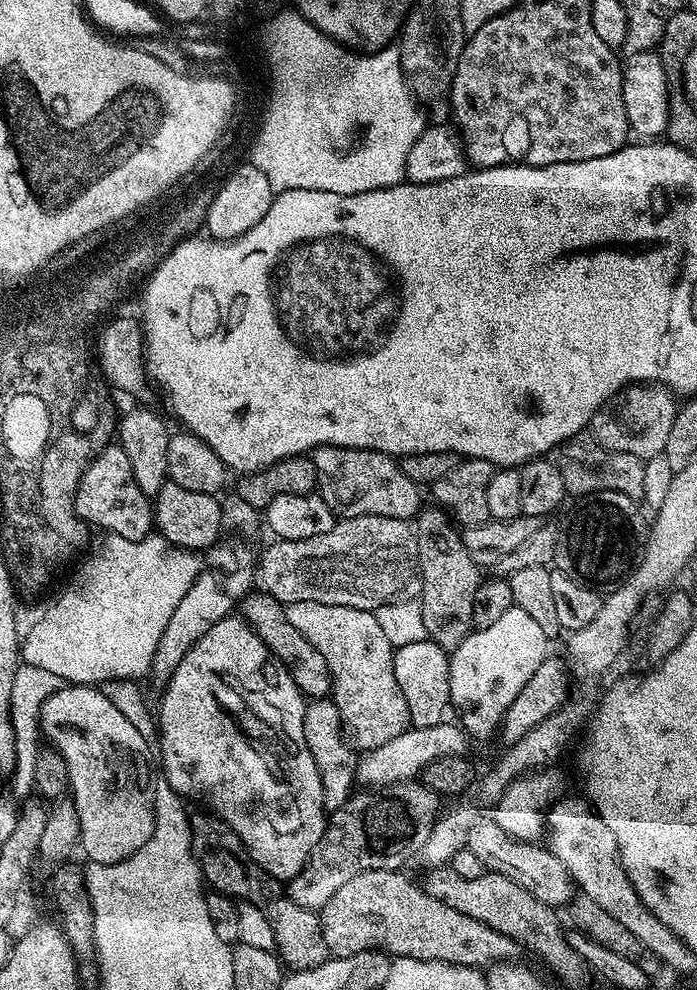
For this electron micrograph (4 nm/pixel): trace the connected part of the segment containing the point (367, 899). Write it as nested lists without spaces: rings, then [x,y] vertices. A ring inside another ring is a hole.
[[[370,870],[358,874],[358,878],[350,878],[350,882],[346,882],[346,886],[342,886],[342,890],[338,890],[338,894],[334,894],[334,898],[319,909],[322,938],[326,938],[326,946],[333,957],[383,950],[392,958],[409,956],[419,960],[441,960],[447,964],[461,964],[481,970],[505,958],[515,957],[512,955],[518,952],[518,946],[506,938],[506,934],[498,934],[498,930],[478,922],[478,918],[458,914],[458,910],[446,906],[446,902],[438,902],[438,898],[425,892],[419,883],[412,884],[411,878],[404,874],[400,870]]]

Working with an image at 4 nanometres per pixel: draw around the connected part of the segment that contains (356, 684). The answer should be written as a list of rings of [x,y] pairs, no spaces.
[[[299,600],[286,605],[286,618],[290,618],[290,623],[302,630],[302,638],[306,638],[322,658],[326,658],[326,666],[330,666],[332,675],[330,698],[338,706],[345,729],[404,730],[409,727],[406,698],[402,698],[398,678],[394,678],[394,649],[382,626],[378,626],[375,612]]]

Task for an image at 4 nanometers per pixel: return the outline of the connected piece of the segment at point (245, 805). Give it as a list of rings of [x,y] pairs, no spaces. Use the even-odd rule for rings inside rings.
[[[233,614],[220,620],[198,642],[194,642],[192,649],[178,662],[171,680],[163,689],[164,697],[160,700],[160,714],[158,712],[159,727],[159,747],[158,756],[164,759],[163,779],[178,793],[181,798],[189,801],[201,800],[205,804],[205,809],[211,810],[219,816],[224,823],[230,825],[234,834],[244,844],[244,849],[248,851],[248,857],[259,866],[267,876],[273,880],[287,882],[292,880],[302,870],[302,866],[308,860],[308,855],[318,846],[318,842],[324,833],[326,823],[326,809],[322,802],[322,778],[318,774],[318,766],[314,762],[314,754],[310,754],[310,746],[306,742],[304,733],[304,710],[306,707],[306,697],[298,690],[294,678],[278,662],[278,658],[262,642],[256,631],[247,624],[239,615]]]

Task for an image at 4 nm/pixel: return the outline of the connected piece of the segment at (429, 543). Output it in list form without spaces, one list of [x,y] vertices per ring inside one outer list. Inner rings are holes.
[[[439,506],[431,507],[421,507],[414,520],[422,578],[418,603],[426,622],[428,639],[451,650],[457,648],[469,632],[473,631],[474,590],[478,590],[482,583],[482,575],[480,576],[481,569],[474,558],[470,558],[464,537],[450,519],[449,513]]]

